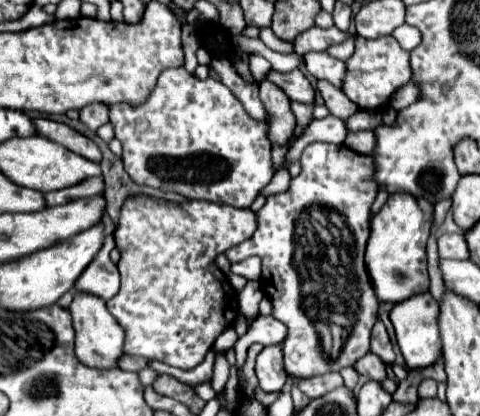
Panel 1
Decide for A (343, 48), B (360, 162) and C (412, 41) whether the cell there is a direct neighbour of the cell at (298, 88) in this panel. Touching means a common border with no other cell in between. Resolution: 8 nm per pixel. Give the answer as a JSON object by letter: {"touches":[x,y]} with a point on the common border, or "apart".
{"A":"apart","B":"apart","C":"apart"}

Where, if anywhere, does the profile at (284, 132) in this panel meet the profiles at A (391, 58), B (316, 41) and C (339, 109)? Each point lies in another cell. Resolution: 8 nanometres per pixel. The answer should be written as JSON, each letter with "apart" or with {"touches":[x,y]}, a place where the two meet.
{"A":"apart","B":"apart","C":"apart"}

